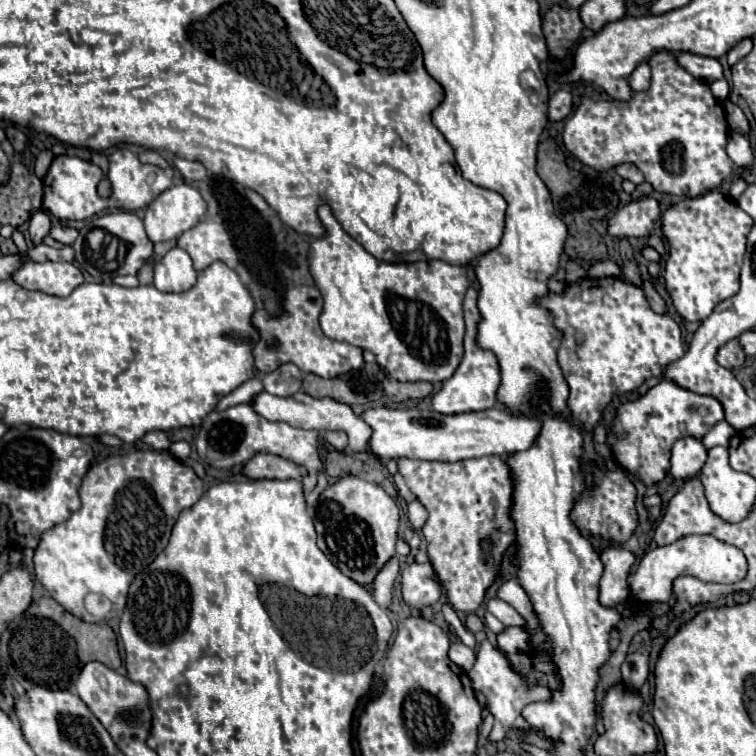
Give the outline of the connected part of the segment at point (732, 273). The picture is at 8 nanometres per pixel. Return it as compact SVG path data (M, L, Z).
M718 189L702 197L684 199L662 213L662 235L668 243L668 259L664 263L666 289L676 311L686 321L704 321L726 295L736 293L740 259L752 225L752 217Z

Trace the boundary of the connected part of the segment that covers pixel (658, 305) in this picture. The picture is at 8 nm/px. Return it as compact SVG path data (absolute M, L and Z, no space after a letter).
M644 281L644 285L642 285L642 289L644 289L644 293L646 293L646 299L648 299L648 303L650 303L650 307L656 311L656 313L666 313L666 305L664 305L664 301L662 301L662 297L656 293L656 289L654 289L654 285L650 283L650 281Z

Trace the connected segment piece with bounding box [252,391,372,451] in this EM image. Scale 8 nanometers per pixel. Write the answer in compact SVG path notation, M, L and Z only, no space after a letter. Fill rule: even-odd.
M260 391L254 397L252 407L254 407L254 411L258 415L262 415L268 421L284 421L284 423L288 423L292 427L316 429L316 431L326 431L326 429L346 431L348 439L350 439L350 447L354 451L366 451L366 443L368 443L370 433L372 433L370 427L358 415L354 415L350 405L340 403L336 399L328 399L328 397L316 399L316 397L312 397L312 395L304 393L304 391L298 391L296 395L290 395L290 397L276 397L276 395L270 395L268 391Z

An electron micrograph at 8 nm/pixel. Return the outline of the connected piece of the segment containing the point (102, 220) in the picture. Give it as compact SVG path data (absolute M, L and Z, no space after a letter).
M114 211L114 213L106 213L106 215L90 219L88 225L80 231L80 237L74 243L74 247L82 247L86 231L94 229L94 227L100 227L100 229L108 231L110 235L122 239L120 253L118 253L120 263L114 265L114 271L100 269L100 275L96 275L96 281L106 283L106 277L112 279L114 275L136 275L138 269L150 259L152 241L148 239L144 225L142 225L142 219L136 213Z

